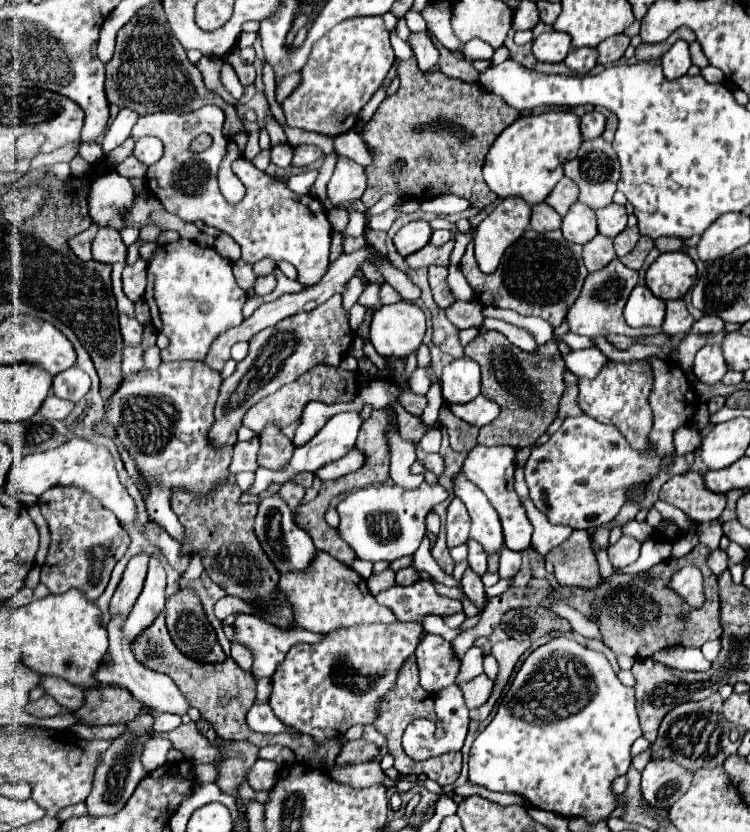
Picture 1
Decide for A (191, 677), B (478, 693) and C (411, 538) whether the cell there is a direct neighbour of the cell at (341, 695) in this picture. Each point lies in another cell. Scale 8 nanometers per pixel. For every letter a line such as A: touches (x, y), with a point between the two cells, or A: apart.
A: touches (322, 743)
B: apart
C: apart

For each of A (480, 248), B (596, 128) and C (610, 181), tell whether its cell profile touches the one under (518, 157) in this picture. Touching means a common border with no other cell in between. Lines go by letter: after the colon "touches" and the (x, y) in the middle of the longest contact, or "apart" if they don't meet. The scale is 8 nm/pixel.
A: touches (520, 198)
B: touches (581, 129)
C: touches (571, 159)

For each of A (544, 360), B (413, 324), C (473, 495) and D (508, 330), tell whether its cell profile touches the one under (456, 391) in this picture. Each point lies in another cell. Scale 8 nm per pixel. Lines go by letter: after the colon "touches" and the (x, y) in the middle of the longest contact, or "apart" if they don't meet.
A: touches (479, 369)
B: apart
C: apart
D: apart

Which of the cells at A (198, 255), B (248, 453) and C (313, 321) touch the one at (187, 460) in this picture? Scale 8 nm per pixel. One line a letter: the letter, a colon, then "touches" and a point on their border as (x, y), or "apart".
A: touches (182, 360)
B: touches (230, 461)
C: touches (214, 421)

